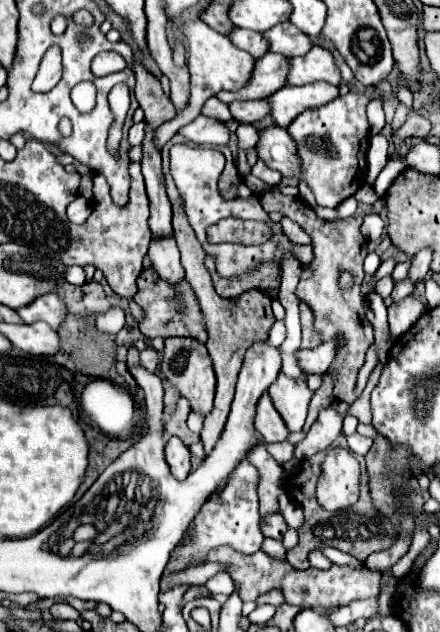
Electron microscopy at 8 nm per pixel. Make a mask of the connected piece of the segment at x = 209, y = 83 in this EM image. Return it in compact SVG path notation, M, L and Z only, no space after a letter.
M196 20L196 22L186 22L184 24L184 36L188 40L188 68L190 68L190 80L192 80L192 94L190 94L190 102L186 104L186 108L182 112L178 112L178 116L170 120L170 122L164 122L156 132L154 132L154 144L156 148L160 150L170 138L172 138L181 127L192 122L198 114L200 114L200 108L204 106L204 102L210 98L210 96L216 96L220 90L240 90L244 84L250 82L252 78L252 70L254 70L254 58L236 48L228 36L224 34L218 34L216 30L208 28L202 20Z

